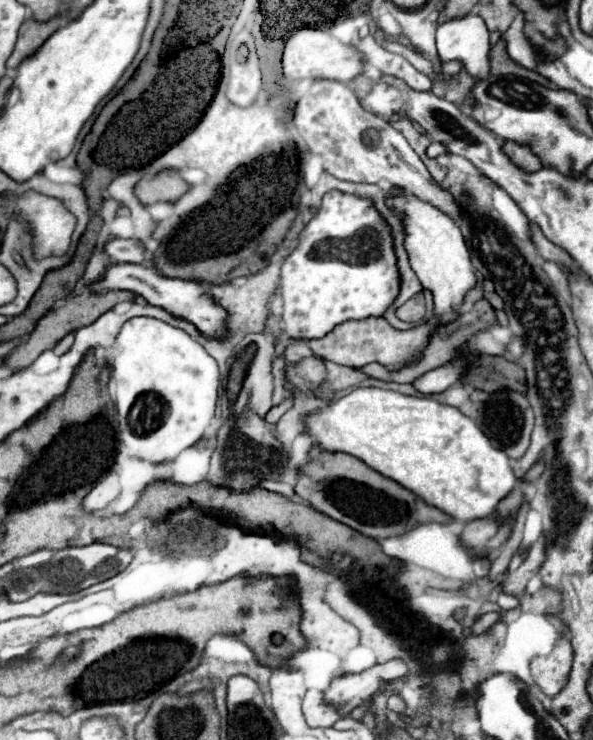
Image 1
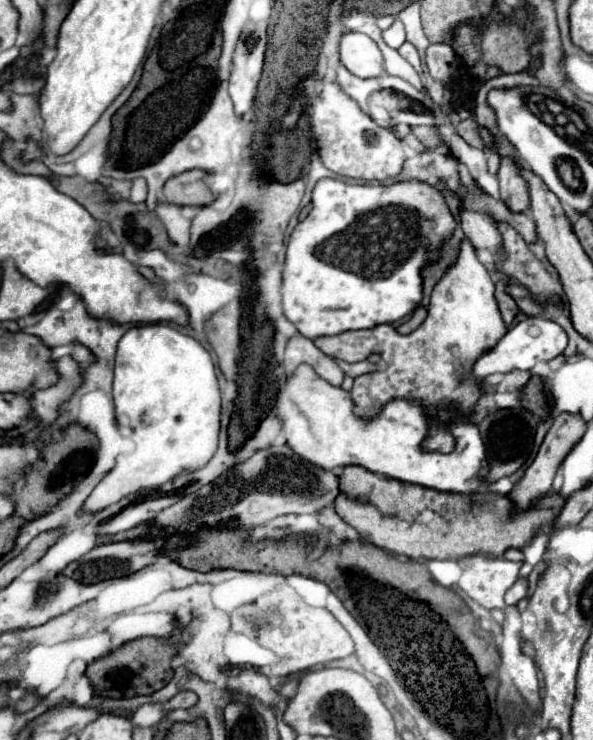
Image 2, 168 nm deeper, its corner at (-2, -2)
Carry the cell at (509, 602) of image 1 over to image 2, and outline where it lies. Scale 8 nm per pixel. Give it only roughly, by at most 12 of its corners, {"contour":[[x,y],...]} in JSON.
{"contour":[[527,579],[505,593],[507,605],[517,605],[527,595]]}

